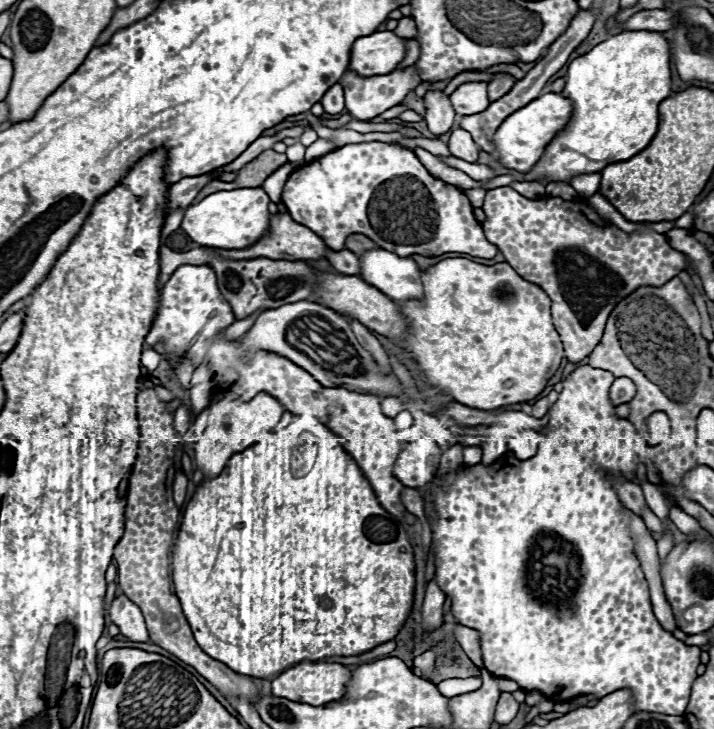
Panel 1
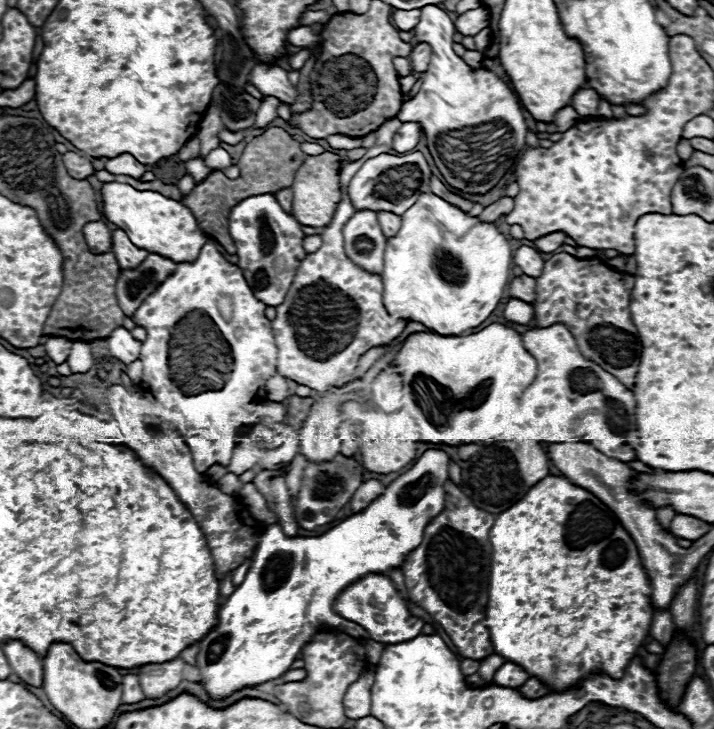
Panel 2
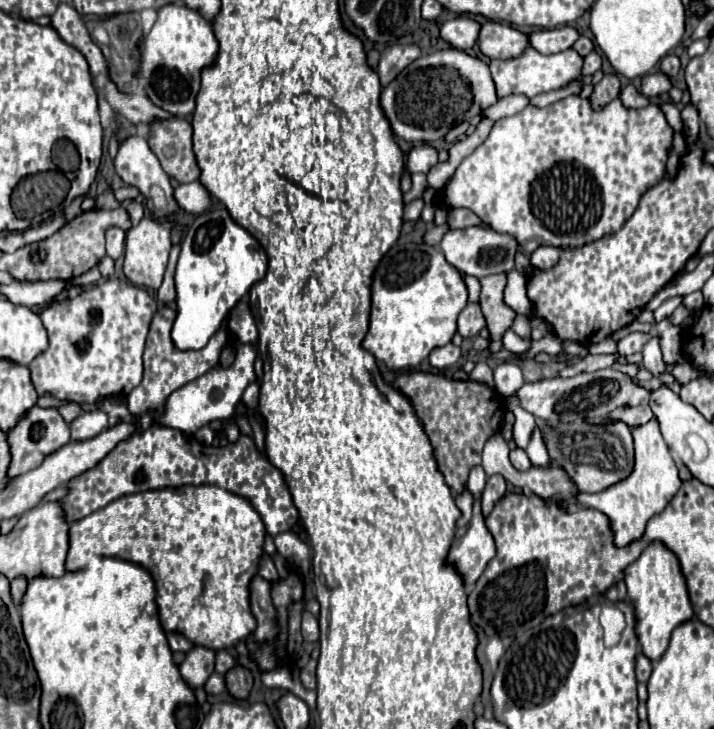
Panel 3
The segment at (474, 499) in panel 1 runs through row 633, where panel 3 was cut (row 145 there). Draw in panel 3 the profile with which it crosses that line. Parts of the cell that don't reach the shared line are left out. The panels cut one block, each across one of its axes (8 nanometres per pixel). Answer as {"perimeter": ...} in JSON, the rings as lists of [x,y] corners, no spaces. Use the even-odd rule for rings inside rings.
{"perimeter":[[[568,96],[564,100],[558,100],[546,108],[536,108],[532,104],[528,104],[522,112],[518,112],[516,116],[510,118],[500,118],[496,120],[492,132],[488,134],[488,138],[468,156],[462,160],[462,164],[456,168],[454,176],[446,182],[446,186],[440,192],[440,204],[448,210],[452,208],[468,208],[472,210],[484,224],[488,224],[492,230],[496,232],[504,232],[510,234],[518,240],[520,248],[524,254],[534,252],[538,248],[538,244],[548,244],[548,246],[556,246],[556,248],[564,248],[564,246],[582,246],[586,242],[598,240],[604,234],[612,234],[616,232],[626,218],[632,216],[632,212],[638,206],[640,196],[652,188],[656,182],[660,182],[660,178],[664,176],[666,170],[666,160],[668,160],[668,148],[672,146],[672,134],[674,130],[670,128],[670,124],[666,122],[662,110],[656,104],[650,104],[646,108],[626,108],[618,98],[614,98],[610,104],[606,104],[602,110],[594,110],[588,98],[580,98],[580,96]]]}

